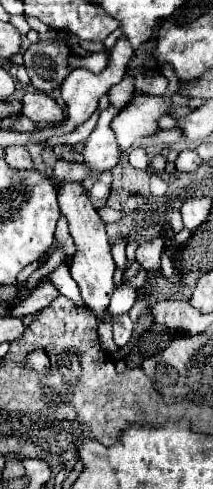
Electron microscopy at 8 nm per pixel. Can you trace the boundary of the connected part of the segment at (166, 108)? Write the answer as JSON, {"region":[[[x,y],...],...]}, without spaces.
{"region":[[[136,94],[134,100],[112,120],[112,130],[116,134],[116,142],[122,150],[128,150],[130,146],[134,146],[136,142],[140,142],[142,138],[148,138],[148,136],[154,136],[160,126],[158,126],[158,120],[162,116],[168,116],[172,108],[182,108],[182,106],[188,106],[192,98],[190,96],[184,96],[184,94],[172,94],[170,98],[166,96],[148,96],[148,94]]]}

